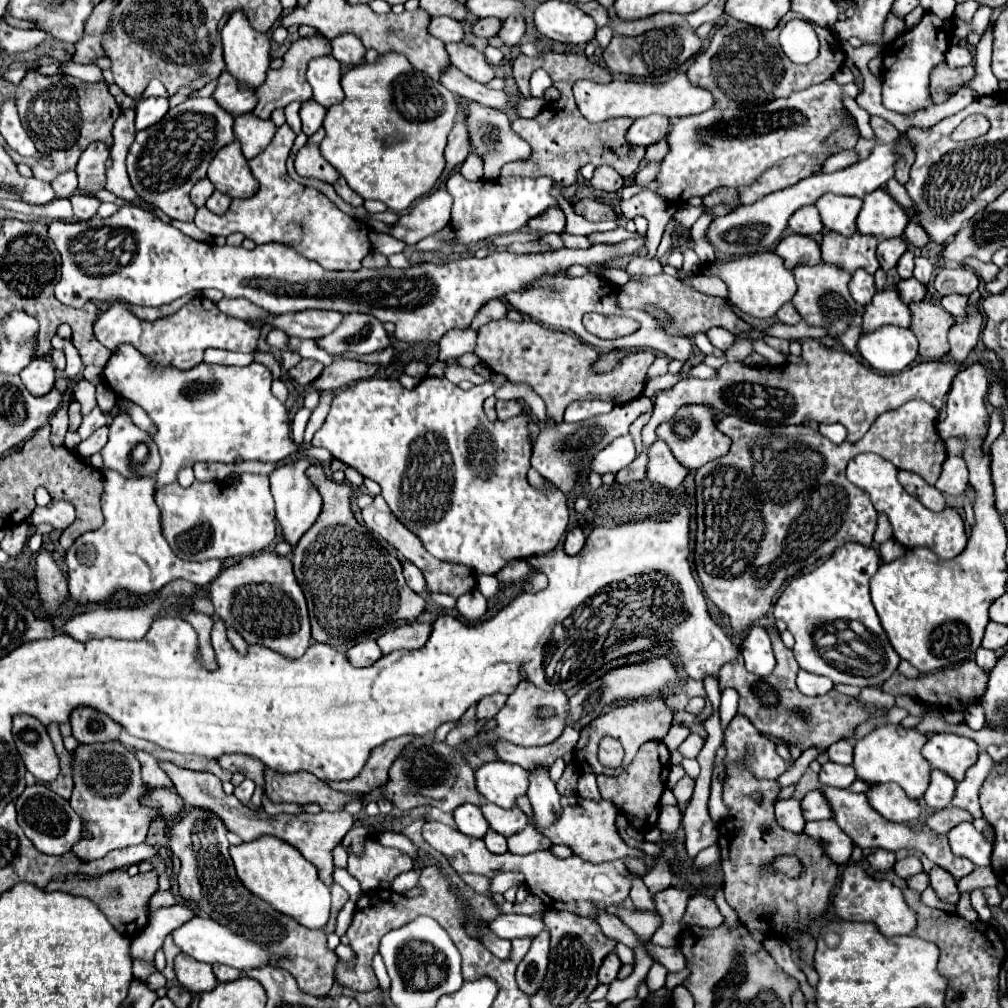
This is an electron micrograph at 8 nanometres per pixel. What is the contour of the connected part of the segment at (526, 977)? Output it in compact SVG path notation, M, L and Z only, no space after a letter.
M542 930L540 936L536 936L532 940L528 954L518 964L516 982L518 982L518 988L528 996L536 994L542 986L542 980L544 980L546 968L548 968L548 946L550 946L548 930Z

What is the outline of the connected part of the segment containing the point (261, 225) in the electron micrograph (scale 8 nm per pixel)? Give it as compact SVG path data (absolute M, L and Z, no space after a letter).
M282 124L272 142L252 158L250 170L260 182L258 192L246 200L232 200L230 210L222 216L212 214L206 206L198 208L194 224L210 236L230 236L232 232L242 232L256 244L266 244L270 240L284 240L286 244L296 244L296 250L312 262L318 262L326 270L358 270L360 260L372 250L366 234L368 226L360 220L350 218L334 202L330 202L322 192L306 188L294 182L286 172L286 158L294 144L296 134L288 124Z

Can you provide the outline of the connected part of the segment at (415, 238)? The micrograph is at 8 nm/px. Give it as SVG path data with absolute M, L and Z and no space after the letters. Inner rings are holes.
M440 188L418 200L408 214L400 216L394 226L386 226L384 232L394 236L396 240L414 246L422 238L440 232L448 224L450 208L452 198L448 198L448 192Z

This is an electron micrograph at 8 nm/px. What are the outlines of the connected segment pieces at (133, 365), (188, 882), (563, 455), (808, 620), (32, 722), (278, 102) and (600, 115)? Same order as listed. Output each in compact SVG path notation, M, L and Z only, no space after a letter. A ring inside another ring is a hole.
M120 344L104 366L104 380L116 396L142 406L156 426L156 432L150 434L162 458L156 490L176 482L176 474L196 462L278 462L298 450L290 440L288 410L272 396L272 374L264 364L222 366L200 362L194 368L180 370L148 360L132 344Z
M198 808L182 812L180 822L170 832L170 850L182 862L178 876L180 898L218 924L230 926L234 934L260 944L274 956L274 960L278 960L274 962L276 966L294 976L302 992L324 998L334 984L334 966L338 960L338 956L328 950L324 930L310 930L292 916L274 910L266 900L248 892L248 888L244 888L236 876L232 858L228 854L230 844L226 840L226 832L228 830L224 824L220 824L212 812L202 812Z
M640 396L628 404L618 404L614 406L612 412L608 414L600 414L596 418L584 420L584 422L576 422L576 424L550 424L548 428L544 428L534 444L534 452L532 452L532 468L536 468L540 472L542 478L546 478L548 482L552 482L556 488L560 488L562 492L570 492L576 476L580 474L580 468L572 468L578 466L584 460L590 460L596 452L600 452L602 448L606 448L614 438L618 436L626 436L630 424L646 414L652 412L652 400L648 396Z
M846 542L844 546L836 548L824 564L816 566L812 572L796 574L786 586L774 604L774 618L784 620L792 632L796 640L794 656L802 670L828 676L834 684L852 684L860 688L880 688L880 684L894 674L900 658L888 644L868 590L868 580L878 568L880 556L874 548ZM852 620L864 624L870 634L868 644L848 644L854 638L854 634L848 630L848 622Z
M18 714L14 718L14 742L24 760L24 766L38 782L52 782L56 780L60 766L58 754L52 746L46 726L28 714Z
M318 34L318 36L308 36L308 38L298 38L296 42L292 42L290 50L284 54L284 64L282 68L278 70L270 70L268 76L266 76L266 82L258 88L256 92L256 98L258 98L258 106L252 110L254 116L262 118L262 120L268 120L270 114L276 110L276 108L284 108L286 104L298 100L298 102L306 102L312 92L308 92L308 82L306 82L306 68L308 68L308 62L314 60L314 58L320 58L320 56L330 56L332 54L332 42Z
M678 72L666 84L646 84L646 82L620 82L612 80L608 84L594 84L590 80L580 80L574 84L576 106L588 122L604 122L612 118L642 118L650 114L662 114L668 118L692 116L712 108L712 94L688 82L685 72Z

